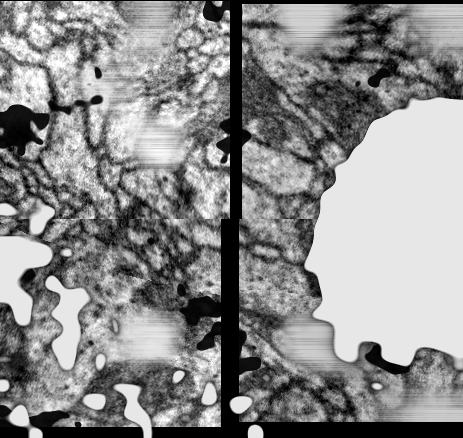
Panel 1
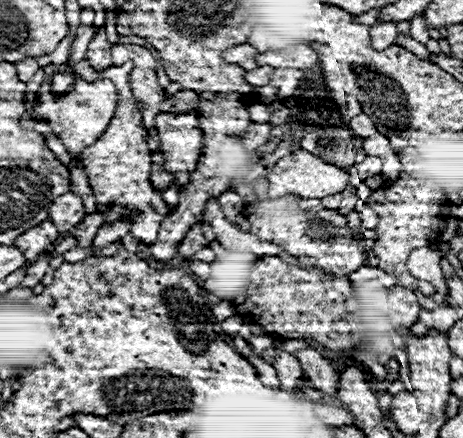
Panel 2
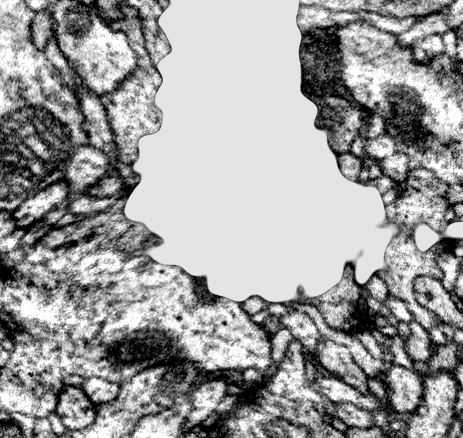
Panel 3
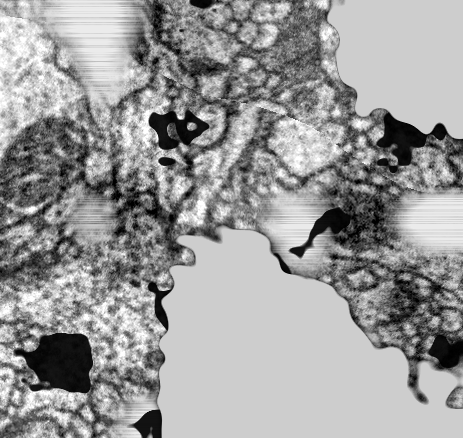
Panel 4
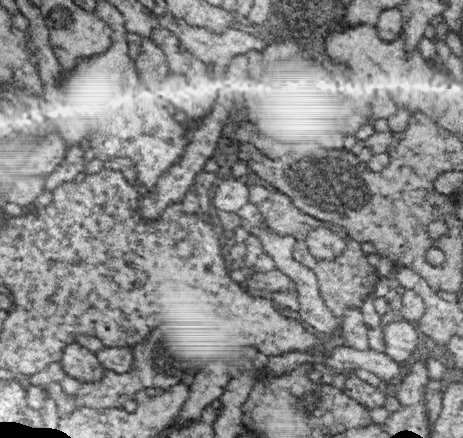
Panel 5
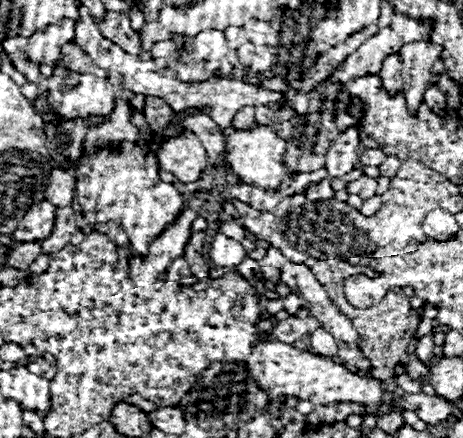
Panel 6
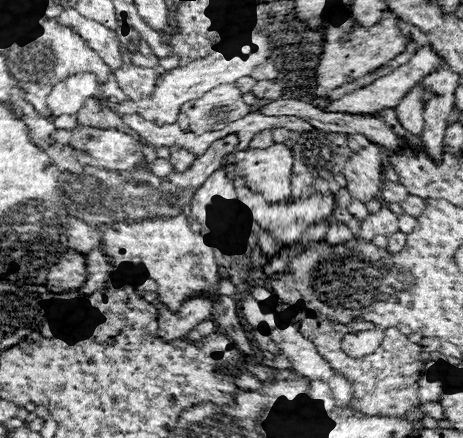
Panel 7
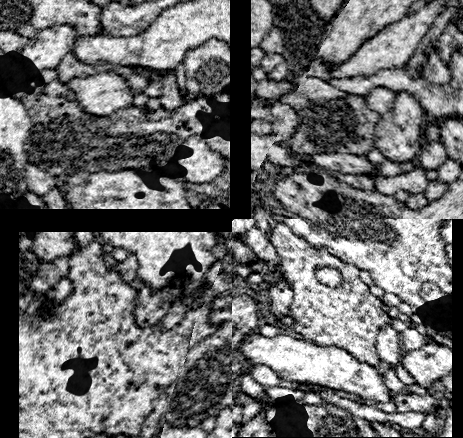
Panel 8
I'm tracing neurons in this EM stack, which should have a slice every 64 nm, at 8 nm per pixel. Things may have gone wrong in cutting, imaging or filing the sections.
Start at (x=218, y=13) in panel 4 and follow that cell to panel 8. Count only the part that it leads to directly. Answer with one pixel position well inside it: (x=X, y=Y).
(x=211, y=70)

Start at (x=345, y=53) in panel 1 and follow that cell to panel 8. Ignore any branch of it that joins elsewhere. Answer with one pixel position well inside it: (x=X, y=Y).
(x=435, y=72)

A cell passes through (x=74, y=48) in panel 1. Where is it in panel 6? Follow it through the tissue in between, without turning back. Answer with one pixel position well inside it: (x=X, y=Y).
(x=126, y=187)

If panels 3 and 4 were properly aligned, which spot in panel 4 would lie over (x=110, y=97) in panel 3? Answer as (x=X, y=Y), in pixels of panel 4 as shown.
(x=119, y=107)

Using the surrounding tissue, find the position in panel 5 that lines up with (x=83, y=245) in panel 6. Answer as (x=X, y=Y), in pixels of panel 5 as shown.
(x=93, y=181)

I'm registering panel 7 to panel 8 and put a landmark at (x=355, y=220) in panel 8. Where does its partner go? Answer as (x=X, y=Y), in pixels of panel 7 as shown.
(x=381, y=279)

